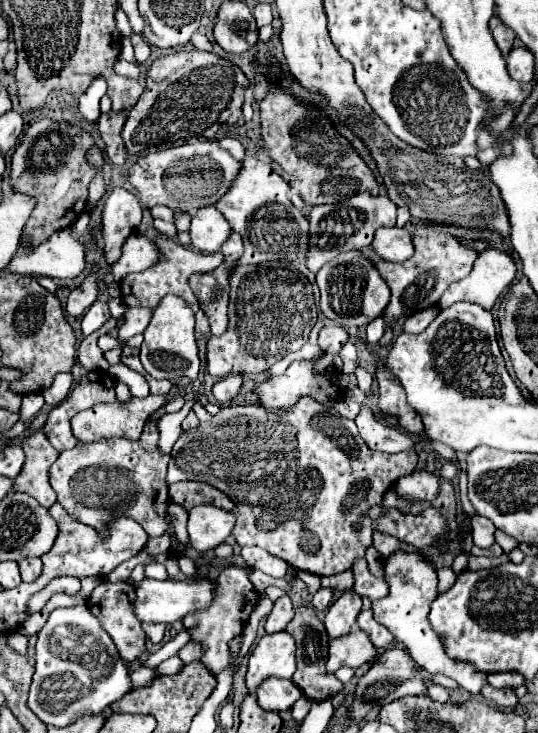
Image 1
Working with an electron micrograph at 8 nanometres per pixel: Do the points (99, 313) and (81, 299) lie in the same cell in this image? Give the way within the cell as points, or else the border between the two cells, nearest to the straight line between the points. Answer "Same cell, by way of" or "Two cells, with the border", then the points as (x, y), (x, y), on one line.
Two cells, with the border (82, 317), (82, 315), (91, 307), (91, 304), (95, 302), (96, 299), (100, 298)

